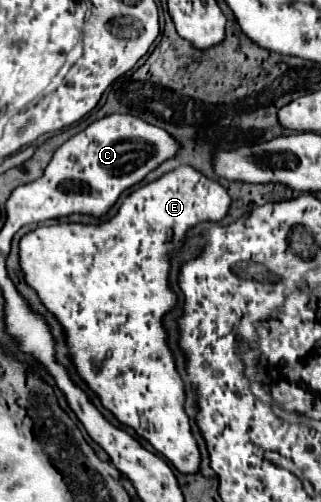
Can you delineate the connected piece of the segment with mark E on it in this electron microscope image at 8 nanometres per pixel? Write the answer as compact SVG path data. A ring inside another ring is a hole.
M182 165L166 175L162 175L160 179L152 181L152 183L146 183L142 187L138 187L136 191L132 191L120 205L118 213L102 223L58 223L58 225L42 225L42 227L36 227L34 231L28 231L22 239L20 239L20 269L22 269L22 275L24 275L24 281L28 287L32 287L36 291L36 295L40 297L42 305L46 307L48 313L52 313L58 323L62 325L64 329L64 335L66 335L66 341L68 341L68 357L72 361L72 365L76 367L76 373L80 375L80 379L98 395L100 403L104 409L108 409L110 413L114 413L114 417L124 423L126 427L132 427L142 439L146 439L160 455L164 455L164 459L174 467L178 469L180 473L184 475L196 475L200 471L200 449L198 449L198 443L192 435L192 427L190 427L190 417L186 415L186 385L184 381L180 379L178 371L176 371L176 363L174 363L174 355L168 347L168 333L166 333L166 327L162 323L164 315L168 311L174 309L176 301L178 301L178 295L170 289L168 285L168 273L170 273L170 259L172 259L172 253L176 249L182 249L184 243L186 243L186 233L188 229L196 227L198 223L202 221L222 221L226 215L228 215L228 209L230 209L230 195L226 193L226 189L218 183L218 181L212 181L212 179L206 179L202 173L198 173L194 167L188 167L188 165Z

